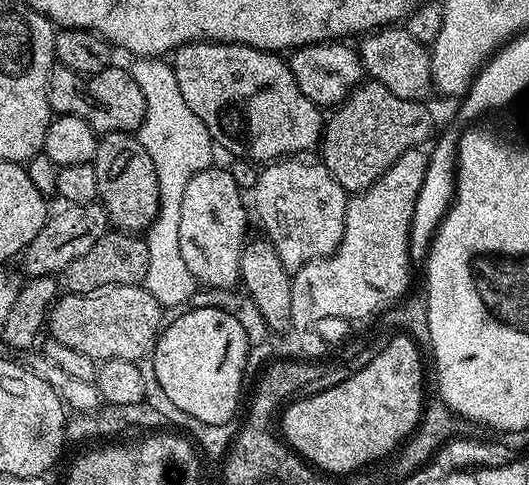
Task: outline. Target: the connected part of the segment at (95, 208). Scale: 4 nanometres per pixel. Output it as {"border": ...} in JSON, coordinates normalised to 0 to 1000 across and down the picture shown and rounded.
{"border":[[[195,419],[130,421],[115,431],[115,437],[100,435],[93,443],[79,474],[72,474],[68,489],[45,509],[42,538],[55,571],[119,563],[121,553],[140,540],[140,532],[155,532],[155,524],[163,524],[163,515],[170,515],[170,507],[178,507],[178,499],[185,499],[185,491],[206,476],[208,456]]]}

